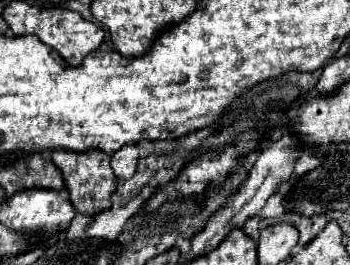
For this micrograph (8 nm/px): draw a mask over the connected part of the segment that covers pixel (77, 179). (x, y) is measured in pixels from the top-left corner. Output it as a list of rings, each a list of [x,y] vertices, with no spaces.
[[[92,148],[88,152],[70,152],[70,150],[54,150],[52,162],[62,170],[66,190],[70,192],[70,200],[74,208],[82,214],[96,216],[110,208],[110,198],[116,190],[116,176],[110,168],[110,156]]]

